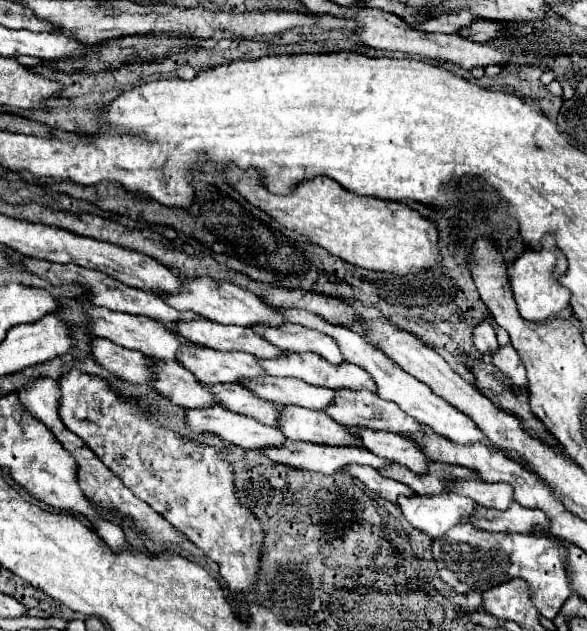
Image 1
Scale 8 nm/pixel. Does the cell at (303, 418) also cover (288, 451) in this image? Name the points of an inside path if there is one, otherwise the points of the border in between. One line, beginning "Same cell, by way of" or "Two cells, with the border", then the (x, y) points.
Two cells, with the border (286, 439), (294, 441), (312, 442), (313, 444), (327, 446), (353, 445), (362, 447)

